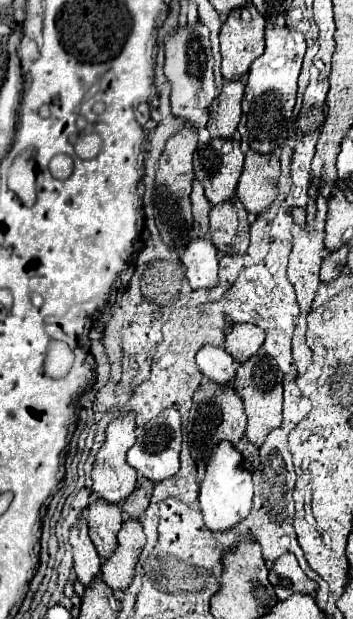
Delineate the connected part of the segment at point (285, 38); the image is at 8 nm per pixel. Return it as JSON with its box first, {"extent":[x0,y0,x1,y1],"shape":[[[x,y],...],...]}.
{"extent":[238,27,306,153],"shape":[[[288,27],[266,29],[266,51],[250,65],[242,99],[242,119],[238,125],[242,141],[246,141],[258,153],[270,153],[272,147],[282,145],[288,137],[286,121],[294,109],[296,79],[300,75],[304,53],[306,39],[300,31]]]}

